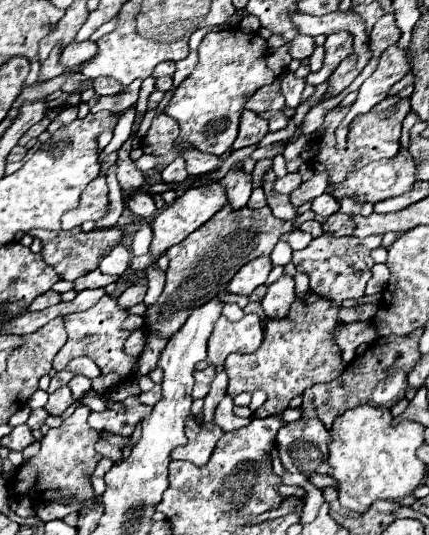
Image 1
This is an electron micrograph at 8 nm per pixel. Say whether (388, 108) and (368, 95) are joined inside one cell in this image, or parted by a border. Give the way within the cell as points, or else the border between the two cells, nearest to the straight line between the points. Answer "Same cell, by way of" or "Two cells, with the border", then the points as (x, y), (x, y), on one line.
Two cells, with the border (346, 146), (348, 128), (353, 119), (367, 114), (377, 103), (388, 97)

